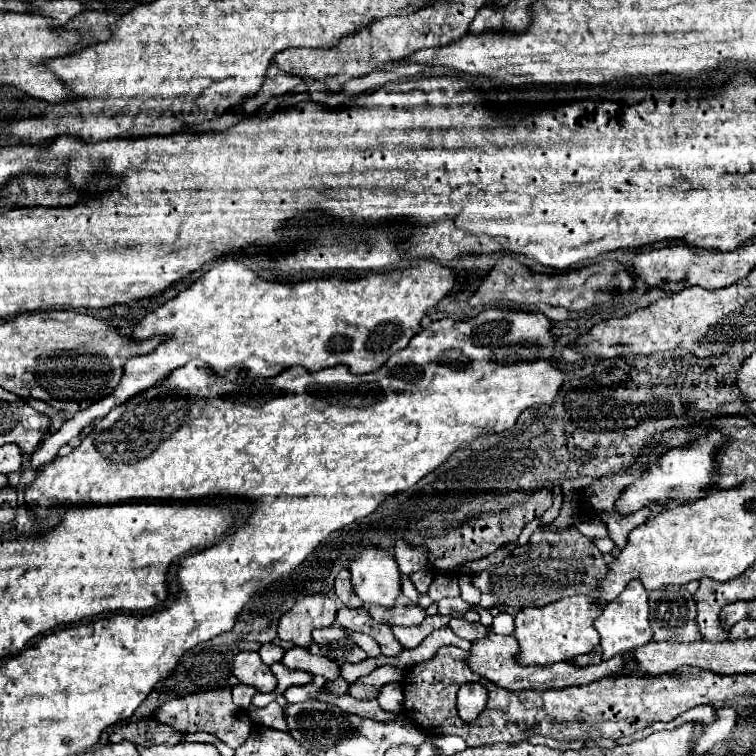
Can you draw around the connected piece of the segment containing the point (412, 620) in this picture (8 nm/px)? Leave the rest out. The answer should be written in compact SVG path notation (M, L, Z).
M399 595L395 609L369 607L369 613L377 623L387 625L421 625L421 621L427 617L427 611L413 605L405 595Z

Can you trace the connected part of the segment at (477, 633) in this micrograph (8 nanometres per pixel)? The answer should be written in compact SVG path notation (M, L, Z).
M457 618L451 620L451 629L457 636L471 642L483 639L489 633L487 627L483 627L479 621L476 623L468 623L463 619Z

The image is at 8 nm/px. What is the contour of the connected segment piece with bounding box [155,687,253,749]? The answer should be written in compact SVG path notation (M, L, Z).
M229 687L217 691L205 691L205 693L189 693L185 697L171 699L155 713L155 719L179 729L181 733L195 733L195 731L215 733L223 743L227 743L233 749L237 749L247 741L253 727L253 721L245 713L239 713L239 707L231 699Z

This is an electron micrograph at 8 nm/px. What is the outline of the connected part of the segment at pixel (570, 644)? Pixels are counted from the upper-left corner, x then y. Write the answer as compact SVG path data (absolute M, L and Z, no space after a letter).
M591 595L565 597L555 603L523 609L515 617L515 639L519 641L519 661L523 665L551 665L557 661L571 661L577 655L591 653L599 645L599 633L593 621L603 613L603 603Z

